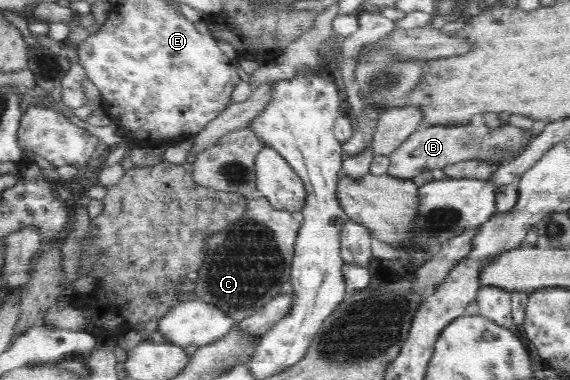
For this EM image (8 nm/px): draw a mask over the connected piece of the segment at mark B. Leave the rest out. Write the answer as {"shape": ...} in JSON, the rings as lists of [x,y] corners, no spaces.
{"shape":[[[471,122],[464,125],[424,126],[411,134],[390,154],[387,175],[409,180],[421,172],[434,168],[442,169],[463,160],[478,160],[501,165],[517,158],[527,148],[532,138],[529,132],[509,124],[490,127],[474,125]]]}

